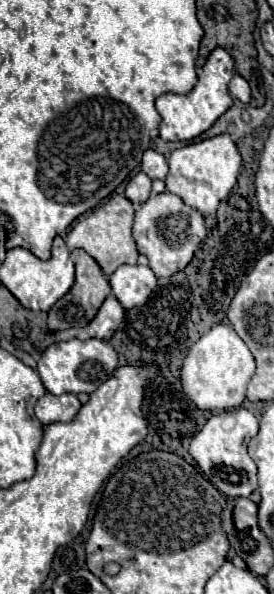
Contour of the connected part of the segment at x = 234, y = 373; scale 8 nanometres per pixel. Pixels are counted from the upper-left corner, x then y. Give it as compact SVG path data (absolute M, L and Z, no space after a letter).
M219 322L189 348L181 374L185 394L201 410L233 410L239 408L245 400L247 384L255 374L255 360L233 326Z

